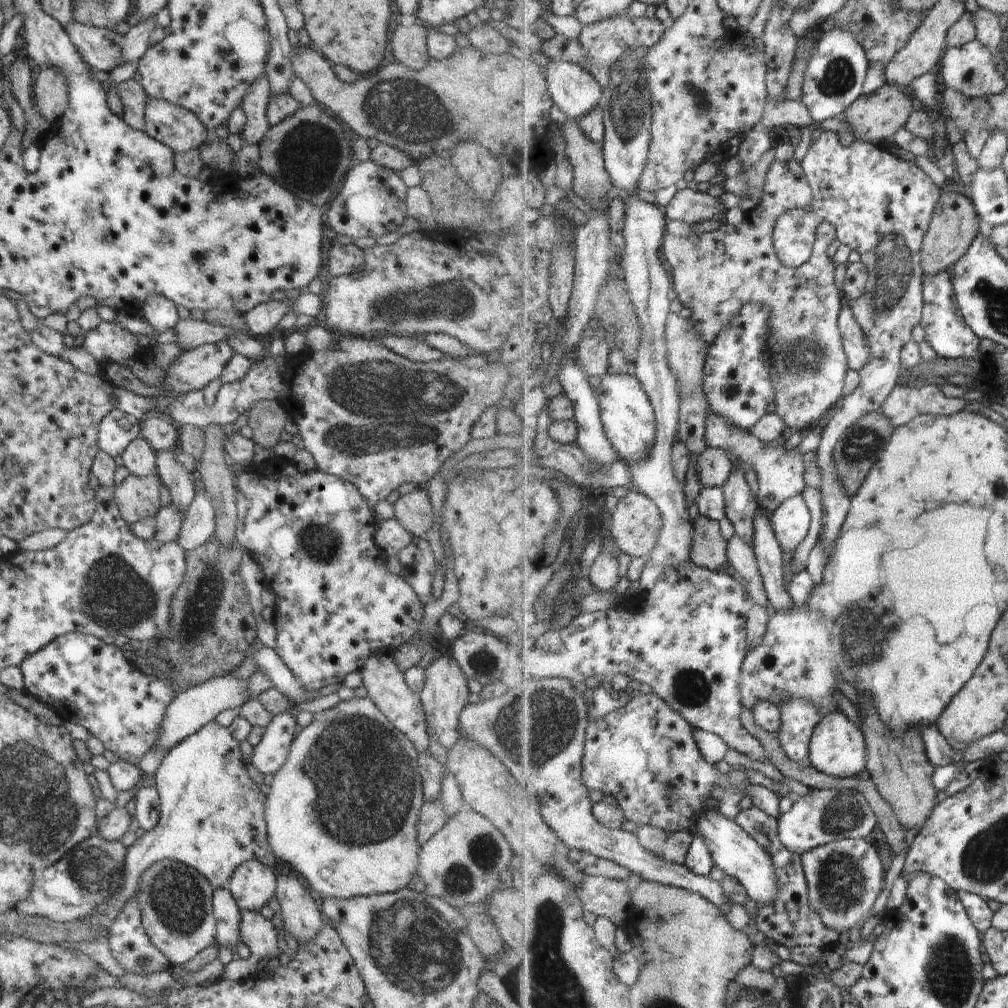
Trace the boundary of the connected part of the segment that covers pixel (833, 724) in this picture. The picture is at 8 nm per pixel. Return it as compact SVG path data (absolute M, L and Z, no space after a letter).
M835 711L826 715L816 728L811 743L811 763L818 771L834 777L864 775L869 767L869 746L865 733L844 712Z

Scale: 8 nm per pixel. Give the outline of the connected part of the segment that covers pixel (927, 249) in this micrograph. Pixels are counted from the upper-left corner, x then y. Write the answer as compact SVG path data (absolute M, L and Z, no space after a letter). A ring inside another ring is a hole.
M944 192L937 212L933 217L930 231L923 243L923 270L926 275L936 277L942 272L955 268L966 257L982 229L982 220L973 200L961 192Z

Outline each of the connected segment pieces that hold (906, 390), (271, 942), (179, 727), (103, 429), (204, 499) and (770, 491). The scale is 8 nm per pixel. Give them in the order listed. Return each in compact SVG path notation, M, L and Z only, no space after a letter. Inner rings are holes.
M900 384L882 409L898 429L910 425L918 416L953 416L966 408L964 399L948 397L942 386L911 388Z
M258 911L241 912L239 942L248 947L249 955L258 961L277 958L282 952L278 948L277 930Z
M229 674L228 676L210 679L202 685L191 686L186 691L178 692L166 710L161 733L159 733L156 745L153 748L168 753L170 748L182 743L188 736L195 734L205 725L213 722L218 714L228 709L238 710L247 700L247 681L230 677Z
M112 409L99 423L97 448L114 459L124 453L128 444L139 437L140 432L141 422L134 416Z
M203 489L201 492L195 493L193 502L183 516L181 530L175 544L186 552L213 540L214 534L214 506Z
M712 414L707 421L707 442L709 447L726 450L730 455L739 457L746 465L754 468L759 478L759 503L764 509L775 512L786 500L799 496L806 488L806 456L797 448L788 451L788 448L783 447L784 440L764 442L756 438L752 432L737 428L720 415Z

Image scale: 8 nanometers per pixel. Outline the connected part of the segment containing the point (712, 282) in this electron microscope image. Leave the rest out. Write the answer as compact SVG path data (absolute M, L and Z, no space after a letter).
M794 159L775 162L767 177L765 196L756 209L746 214L746 221L741 226L732 225L725 220L718 230L700 236L694 234L689 237L676 237L667 232L663 252L674 269L674 288L679 296L678 300L691 309L690 320L695 322L704 342L714 344L738 310L752 300L768 303L774 308L774 346L771 348L776 352L776 362L773 362L771 371L777 386L776 412L787 426L804 432L811 426L820 426L820 420L832 408L841 409L848 376L849 357L840 332L840 314L844 306L840 286L836 286L836 264L828 256L828 248L838 238L837 229L829 221L818 224L818 230L813 236L815 241L807 249L810 261L799 268L788 267L777 252L777 225L788 212L810 209L815 202L815 193L804 168Z

